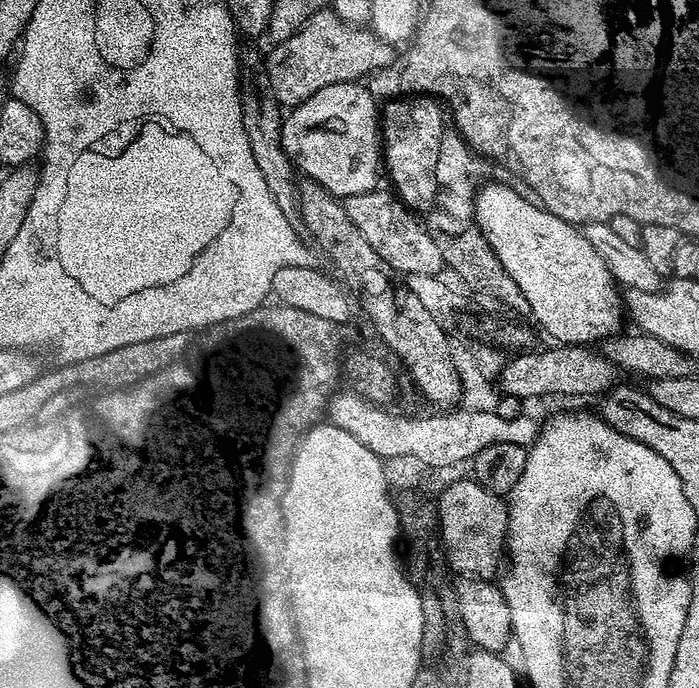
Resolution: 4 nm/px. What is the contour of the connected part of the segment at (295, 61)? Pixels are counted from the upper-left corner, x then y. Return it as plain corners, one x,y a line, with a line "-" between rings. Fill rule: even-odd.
330,10
314,14
290,38
279,41
272,53
266,56
266,71
270,86
274,86
274,98
285,109
297,108
310,94
322,90
322,86
334,86
347,80
359,81
379,68
392,64
393,45
378,38
376,33
364,26
342,22

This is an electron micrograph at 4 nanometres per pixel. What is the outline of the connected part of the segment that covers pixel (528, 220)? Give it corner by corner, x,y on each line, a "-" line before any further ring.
489,182
476,193
475,227
483,232
490,246
497,255
504,274
517,284
518,290
528,303
527,311
544,327
548,336
553,336
557,345
592,346
605,340
607,336
617,335
622,316
622,296
619,296
618,285
612,279
610,270
594,246
584,236
577,225
568,224
554,213
543,207
531,204
524,196
519,196
512,188
504,184

